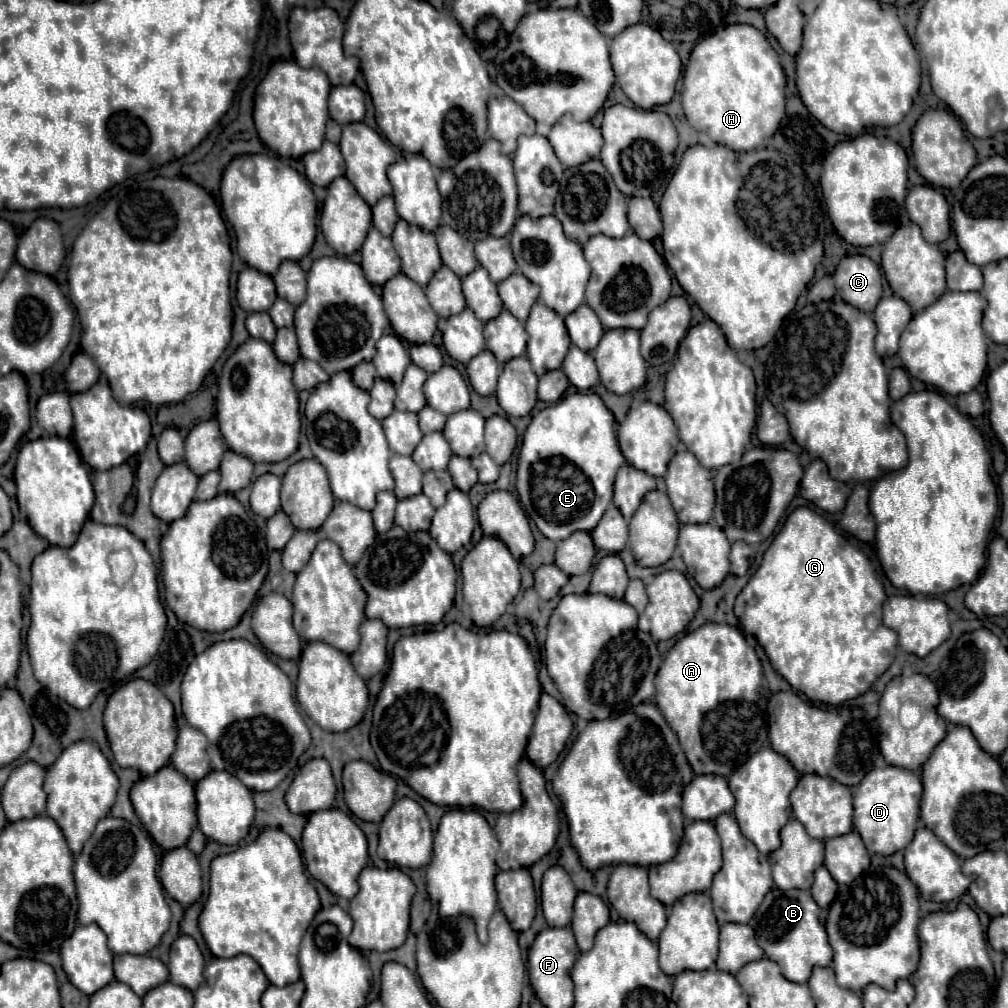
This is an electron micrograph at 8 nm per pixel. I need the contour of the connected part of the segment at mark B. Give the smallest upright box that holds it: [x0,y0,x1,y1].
[750,888,832,984]

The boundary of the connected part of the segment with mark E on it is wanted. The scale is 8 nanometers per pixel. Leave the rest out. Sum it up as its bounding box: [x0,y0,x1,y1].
[516,392,624,540]

